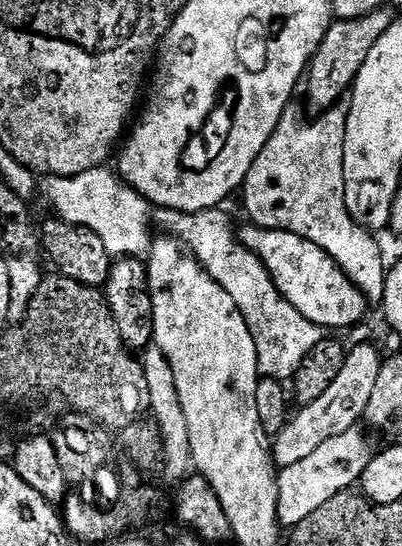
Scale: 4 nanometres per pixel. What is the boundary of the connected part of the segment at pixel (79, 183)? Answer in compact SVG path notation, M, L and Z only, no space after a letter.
M99 168L77 174L71 178L47 177L44 182L44 194L54 205L53 213L68 224L76 224L96 232L104 240L104 248L115 259L145 259L150 252L152 233L150 234L151 203L147 202L137 190L127 186L113 169Z

